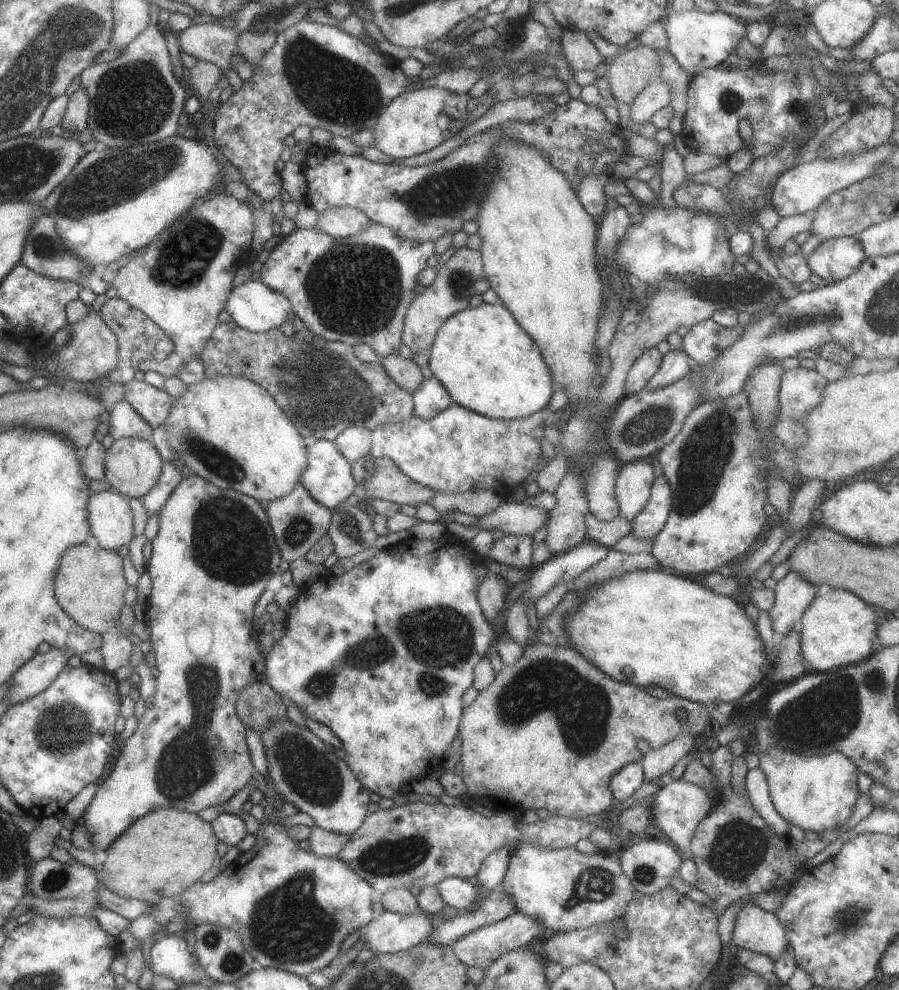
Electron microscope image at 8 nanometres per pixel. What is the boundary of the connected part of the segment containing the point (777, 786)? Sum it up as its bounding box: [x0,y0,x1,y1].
[757,745,860,833]

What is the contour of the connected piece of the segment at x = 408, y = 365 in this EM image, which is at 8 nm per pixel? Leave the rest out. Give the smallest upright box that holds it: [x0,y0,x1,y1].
[380,354,422,394]

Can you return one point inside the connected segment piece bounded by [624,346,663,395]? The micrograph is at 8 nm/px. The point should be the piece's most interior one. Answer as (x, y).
(644, 367)

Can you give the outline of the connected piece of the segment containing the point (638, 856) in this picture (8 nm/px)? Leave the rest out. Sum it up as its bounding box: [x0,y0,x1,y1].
[620,836,683,895]

